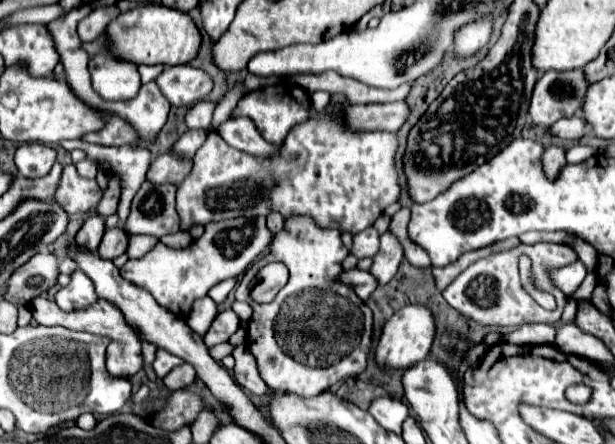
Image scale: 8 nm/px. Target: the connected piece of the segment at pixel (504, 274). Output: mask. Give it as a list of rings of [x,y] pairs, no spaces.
[[[520,244],[512,250],[504,252],[494,252],[486,258],[476,260],[472,266],[468,266],[458,278],[452,280],[452,284],[442,292],[444,300],[456,308],[462,316],[472,318],[480,324],[486,326],[522,326],[522,324],[534,324],[534,322],[544,322],[544,324],[554,324],[560,320],[564,306],[566,306],[566,296],[556,288],[556,302],[558,308],[548,312],[542,306],[538,306],[530,294],[524,292],[520,286],[520,276],[518,276],[518,256],[534,252],[530,246]]]

